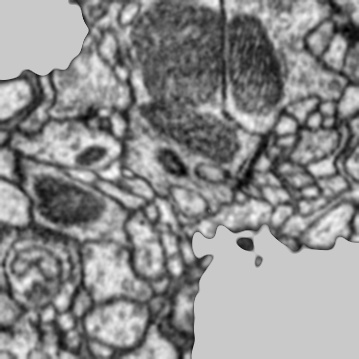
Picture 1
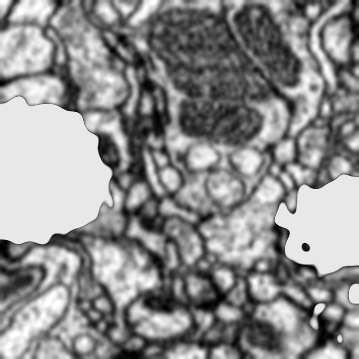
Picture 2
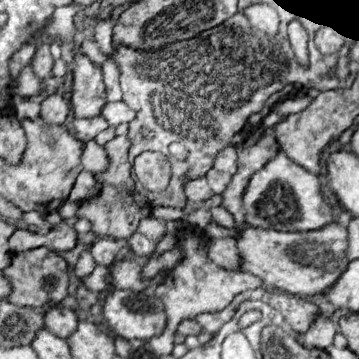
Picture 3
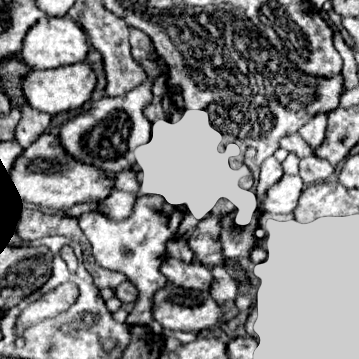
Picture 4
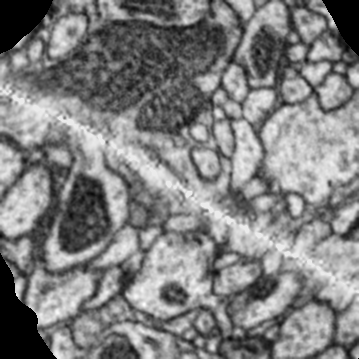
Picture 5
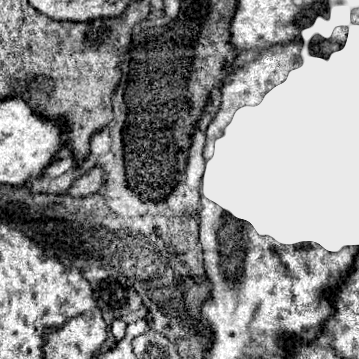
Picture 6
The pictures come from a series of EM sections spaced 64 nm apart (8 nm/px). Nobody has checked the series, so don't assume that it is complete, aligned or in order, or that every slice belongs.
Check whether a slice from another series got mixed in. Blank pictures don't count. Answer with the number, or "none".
6

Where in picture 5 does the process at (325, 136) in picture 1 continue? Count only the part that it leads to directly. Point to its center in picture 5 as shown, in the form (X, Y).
(309, 25)

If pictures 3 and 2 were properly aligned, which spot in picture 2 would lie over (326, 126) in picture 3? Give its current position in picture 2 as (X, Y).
(90, 63)

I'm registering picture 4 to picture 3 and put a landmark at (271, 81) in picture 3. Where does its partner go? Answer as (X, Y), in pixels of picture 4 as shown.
(172, 40)

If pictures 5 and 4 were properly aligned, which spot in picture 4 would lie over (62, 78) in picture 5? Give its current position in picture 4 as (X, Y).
(175, 25)

